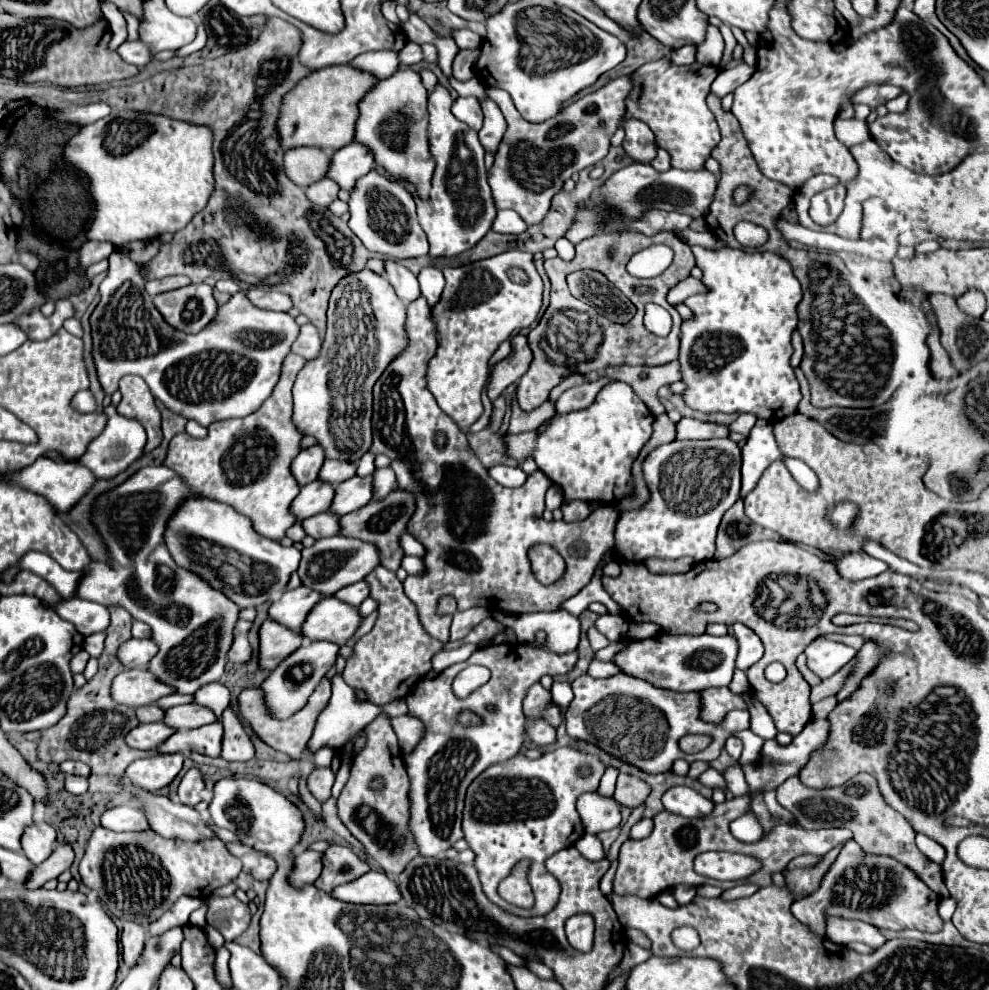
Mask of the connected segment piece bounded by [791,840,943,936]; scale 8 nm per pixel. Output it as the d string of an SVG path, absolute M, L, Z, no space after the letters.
M853 840L847 842L847 856L837 856L827 874L821 878L819 888L801 900L795 900L791 904L791 912L801 924L821 936L825 934L827 914L863 920L887 930L913 928L921 932L939 932L943 922L937 914L937 894L933 894L933 890L909 872L909 868L885 856L865 854Z

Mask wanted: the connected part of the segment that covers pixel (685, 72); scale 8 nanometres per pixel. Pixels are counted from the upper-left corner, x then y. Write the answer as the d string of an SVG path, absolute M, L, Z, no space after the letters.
M669 58L647 62L631 74L633 88L625 100L623 120L637 118L645 122L655 134L657 146L669 152L673 168L703 169L721 139L717 122L705 104L705 96L717 74L719 70L715 66L697 62L691 66L671 64Z

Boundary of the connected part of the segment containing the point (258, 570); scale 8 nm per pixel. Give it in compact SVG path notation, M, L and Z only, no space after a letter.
M203 496L187 500L175 512L169 520L165 540L179 566L201 574L201 578L241 608L259 606L275 594L281 594L301 560L301 552L297 548L285 548L277 540L257 534L251 518L235 512L231 506Z

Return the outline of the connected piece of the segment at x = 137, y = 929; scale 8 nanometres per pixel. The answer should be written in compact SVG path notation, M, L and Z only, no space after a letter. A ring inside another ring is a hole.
M125 922L123 932L121 932L121 946L123 946L123 962L127 968L133 968L143 952L145 946L145 930L141 924L135 922Z

